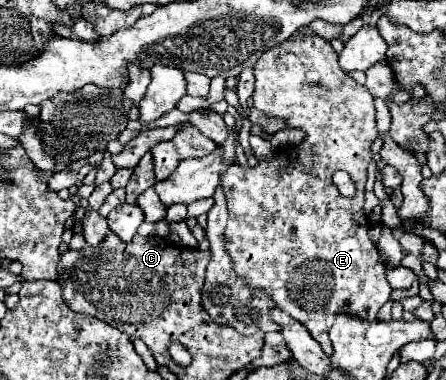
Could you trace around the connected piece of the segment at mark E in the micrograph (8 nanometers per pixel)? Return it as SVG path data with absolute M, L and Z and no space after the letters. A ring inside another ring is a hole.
M297 34L297 36L287 38L285 42L281 42L281 46L273 46L273 50L267 50L257 60L257 64L253 66L253 70L255 70L255 92L253 92L255 108L261 110L267 118L281 118L281 120L285 120L287 122L287 128L303 130L305 132L305 138L297 146L287 149L287 153L284 155L281 155L280 151L279 153L276 152L274 156L269 156L269 158L261 158L257 166L241 166L241 164L231 164L229 166L229 170L223 176L223 190L225 190L225 198L227 198L227 208L229 208L229 222L227 222L225 236L223 236L225 238L225 250L231 256L233 268L239 274L239 278L247 286L253 286L255 290L261 290L261 292L269 294L269 298L273 298L273 302L283 312L287 312L289 316L293 316L295 320L299 320L311 332L311 336L321 344L323 352L327 356L331 356L333 354L333 348L331 348L331 342L329 342L327 332L333 326L337 314L349 314L349 316L359 316L359 318L365 316L365 320L375 320L379 308L391 298L391 292L393 292L391 286L389 286L389 282L387 282L387 278L385 278L385 266L379 262L377 248L375 248L375 244L369 238L369 222L367 222L367 216L363 212L363 186L365 186L365 180L367 180L367 164L373 160L371 144L377 138L373 96L369 94L369 90L365 90L365 86L357 84L353 78L349 78L339 68L339 64L337 64L337 52L333 50L333 46L325 38L313 36L313 34ZM335 170L345 170L353 178L353 182L357 186L357 194L353 198L341 196L339 190L335 188L335 184L331 180L331 174Z

